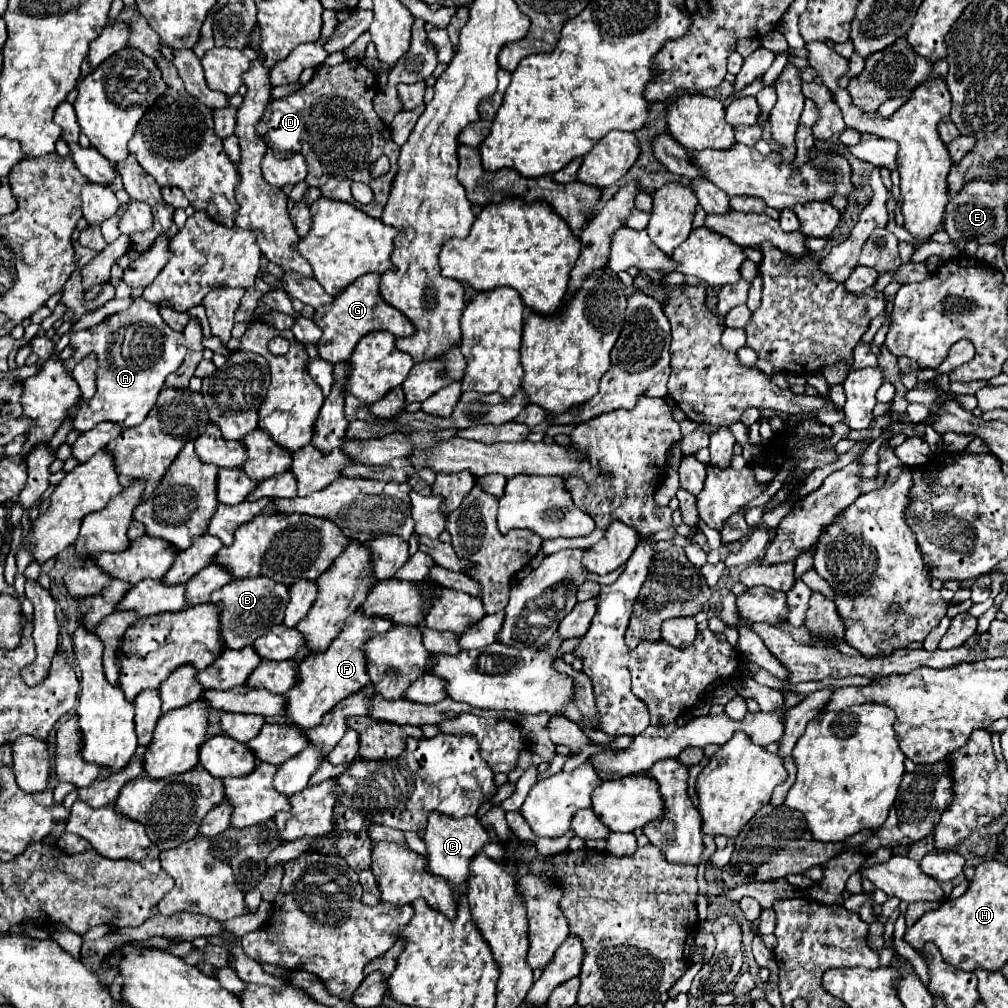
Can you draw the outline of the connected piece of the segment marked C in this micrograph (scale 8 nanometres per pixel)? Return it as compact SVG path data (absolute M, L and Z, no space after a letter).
M431 812L429 820L427 820L427 826L419 836L427 846L427 856L425 856L427 870L431 870L433 874L437 874L437 876L441 876L441 878L445 878L445 880L449 880L453 884L465 882L465 878L469 876L469 860L483 846L485 846L484 852L489 858L497 858L497 860L503 858L503 850L501 850L501 846L497 842L490 841L485 845L485 842L489 840L489 834L475 816L455 820L455 818L445 818L445 814Z

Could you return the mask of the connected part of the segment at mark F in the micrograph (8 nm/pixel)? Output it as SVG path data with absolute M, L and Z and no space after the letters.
M361 608L351 614L343 626L343 632L329 644L323 652L313 652L307 658L299 662L299 682L285 694L287 696L287 712L285 716L291 720L291 724L309 730L317 724L321 724L323 714L327 714L337 702L341 702L345 696L361 690L369 684L367 674L367 658L361 650L373 634L387 632L393 626L389 618L383 616L367 616Z

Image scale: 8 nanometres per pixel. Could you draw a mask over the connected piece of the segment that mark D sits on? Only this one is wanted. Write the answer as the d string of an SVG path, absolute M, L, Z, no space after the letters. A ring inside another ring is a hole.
M351 60L331 68L319 66L313 78L321 80L311 80L307 86L303 86L291 96L271 100L265 110L265 118L261 118L263 122L261 126L257 126L257 130L261 130L267 144L275 152L301 152L309 166L307 184L321 188L323 196L331 200L349 202L367 212L369 216L381 218L393 176L397 172L399 146L391 140L387 124L373 110L373 98L379 90L377 76L375 72L367 70L363 62ZM383 154L389 156L391 170L375 180L369 176L367 168L377 156ZM353 180L361 180L371 186L375 194L375 200L371 204L363 206L357 200L353 200L349 190Z

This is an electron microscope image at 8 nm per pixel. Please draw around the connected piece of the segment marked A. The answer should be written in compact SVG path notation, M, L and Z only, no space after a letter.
M135 298L127 310L109 316L99 326L73 334L71 346L75 346L75 354L65 362L69 370L91 352L97 354L101 364L101 372L97 372L97 394L93 400L69 410L73 426L79 432L87 432L99 422L117 422L123 428L141 424L155 406L165 378L181 366L187 354L185 336L169 328L157 306L143 298Z

